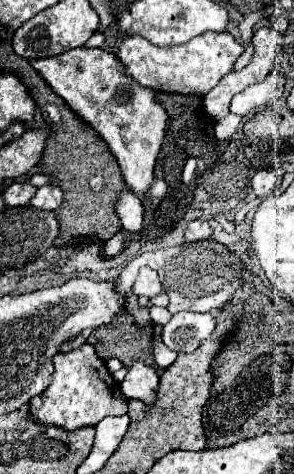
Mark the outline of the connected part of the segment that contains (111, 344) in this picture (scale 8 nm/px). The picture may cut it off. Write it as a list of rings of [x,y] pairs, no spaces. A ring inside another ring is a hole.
[[[123,312],[109,326],[97,328],[91,336],[91,342],[93,342],[99,358],[103,358],[103,360],[119,358],[125,366],[131,366],[135,360],[155,366],[153,354],[151,354],[153,324],[139,326],[133,316]],[[109,326],[117,326],[115,334],[107,334]]]

